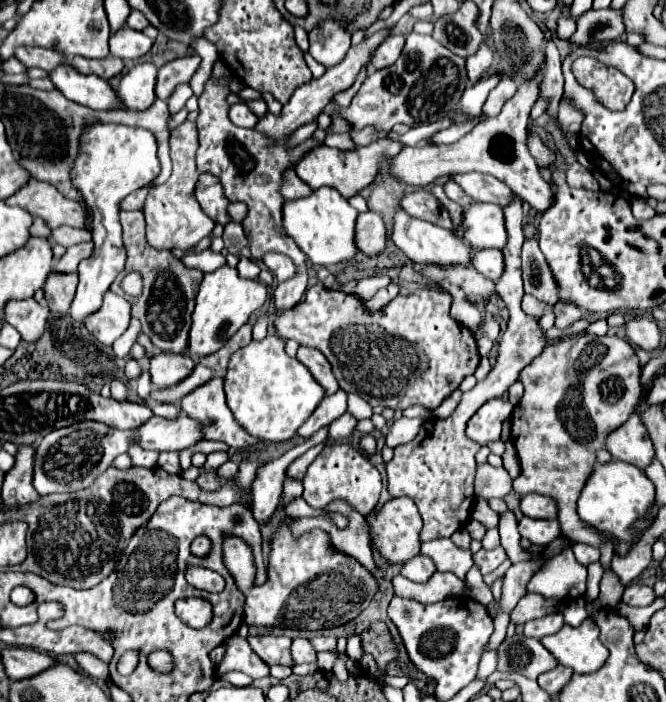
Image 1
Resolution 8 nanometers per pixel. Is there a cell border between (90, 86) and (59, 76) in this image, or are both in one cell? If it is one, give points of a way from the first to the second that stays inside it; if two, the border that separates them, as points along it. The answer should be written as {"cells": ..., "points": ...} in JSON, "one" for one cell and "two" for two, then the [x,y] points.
{"cells":"one","points":[[71,83]]}

